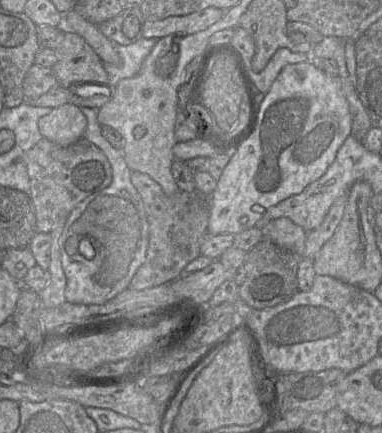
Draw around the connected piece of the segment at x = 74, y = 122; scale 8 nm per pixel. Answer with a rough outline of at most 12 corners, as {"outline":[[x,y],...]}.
{"outline":[[66,103],[38,121],[42,136],[59,146],[83,137],[87,119]]}

